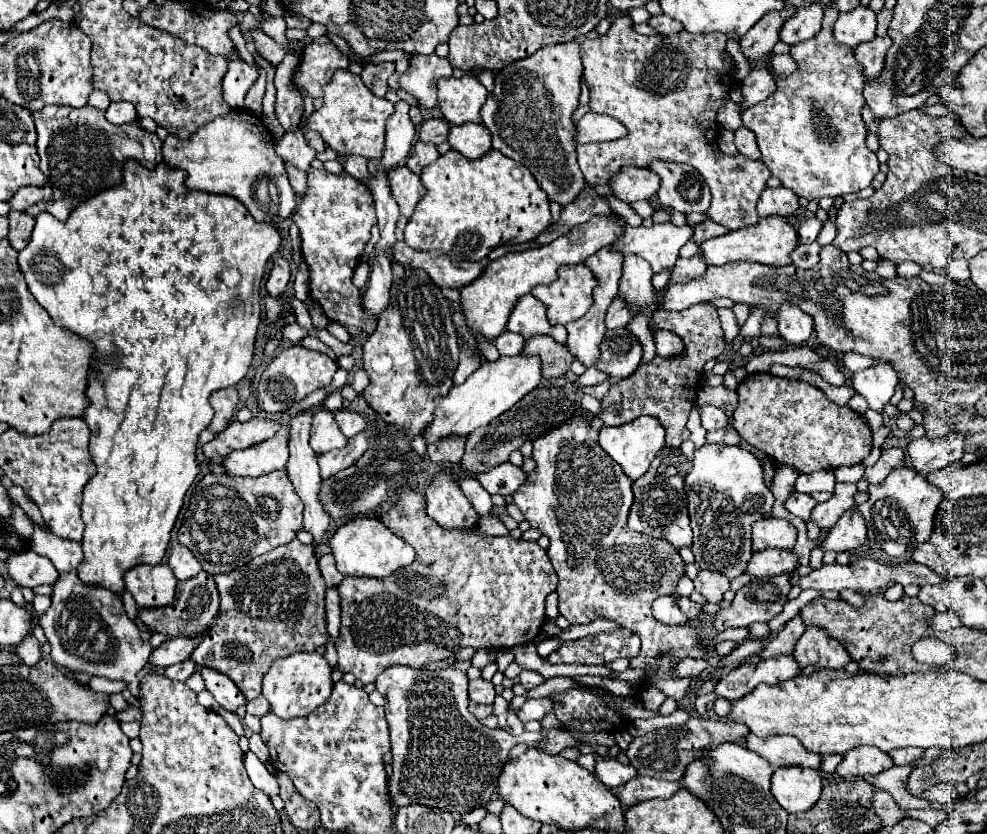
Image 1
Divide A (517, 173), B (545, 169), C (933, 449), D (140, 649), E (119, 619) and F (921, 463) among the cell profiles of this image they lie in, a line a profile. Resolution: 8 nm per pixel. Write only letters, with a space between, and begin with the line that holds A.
A
B
C F
D E

